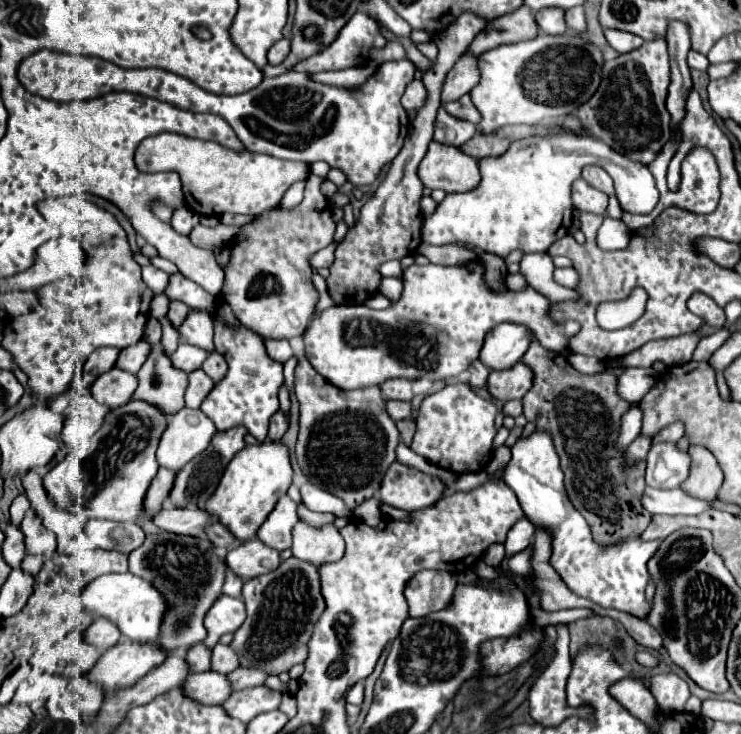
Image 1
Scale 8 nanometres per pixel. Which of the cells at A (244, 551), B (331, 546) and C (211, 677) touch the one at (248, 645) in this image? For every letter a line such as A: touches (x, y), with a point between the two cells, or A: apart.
A: touches (264, 573)
B: touches (306, 560)
C: apart

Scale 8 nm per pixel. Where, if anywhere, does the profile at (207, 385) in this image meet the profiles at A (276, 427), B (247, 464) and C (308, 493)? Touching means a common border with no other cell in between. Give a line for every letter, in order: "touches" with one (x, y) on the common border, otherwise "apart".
A: apart
B: apart
C: apart

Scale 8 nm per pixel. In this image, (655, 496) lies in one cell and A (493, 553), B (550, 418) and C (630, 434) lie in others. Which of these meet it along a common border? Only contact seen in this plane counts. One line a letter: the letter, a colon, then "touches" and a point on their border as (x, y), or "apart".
A: apart
B: touches (642, 504)
C: apart

